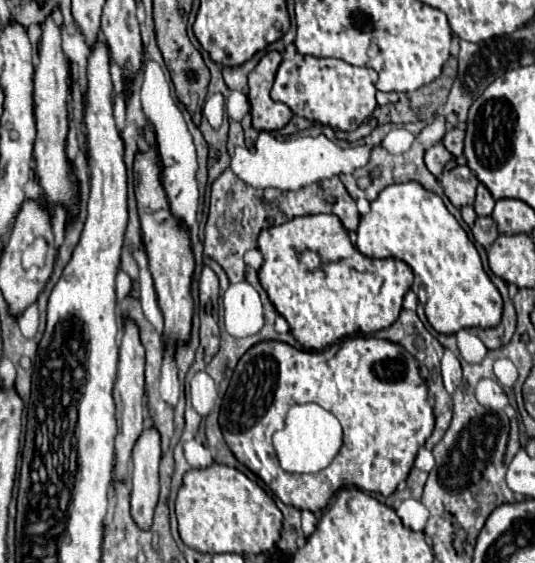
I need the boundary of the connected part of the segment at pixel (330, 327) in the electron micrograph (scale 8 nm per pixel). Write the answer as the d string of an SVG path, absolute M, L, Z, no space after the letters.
M332 213L294 217L282 225L268 227L258 237L258 249L264 263L258 271L276 311L288 321L294 339L306 349L322 351L338 339L352 335L368 335L390 327L402 309L402 299L412 285L412 269L398 259L370 259L362 255L348 237L342 221Z

